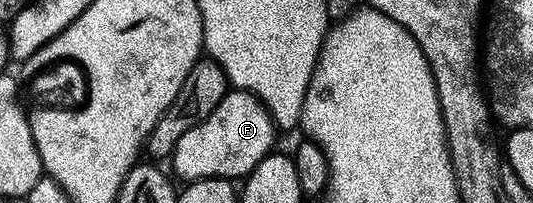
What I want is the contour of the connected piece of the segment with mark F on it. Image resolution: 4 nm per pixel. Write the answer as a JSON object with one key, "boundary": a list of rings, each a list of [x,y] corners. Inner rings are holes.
{"boundary":[[[230,90],[214,106],[214,114],[206,122],[198,122],[194,130],[186,130],[174,146],[170,165],[181,176],[181,181],[205,180],[222,176],[225,178],[247,177],[249,172],[273,151],[278,129],[268,107],[254,94]]]}

